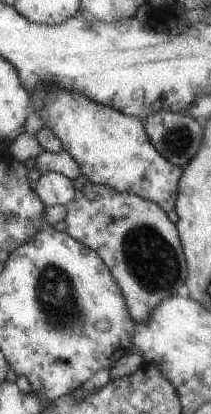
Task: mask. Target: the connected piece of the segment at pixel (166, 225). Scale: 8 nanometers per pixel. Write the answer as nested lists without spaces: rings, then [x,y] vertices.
[[[85,175],[74,181],[75,196],[67,204],[65,232],[81,244],[95,251],[107,265],[126,300],[129,314],[135,323],[143,323],[150,318],[152,311],[163,299],[171,295],[184,294],[186,281],[186,258],[178,235],[176,224],[155,202],[133,193],[117,192],[105,185],[92,183]]]

